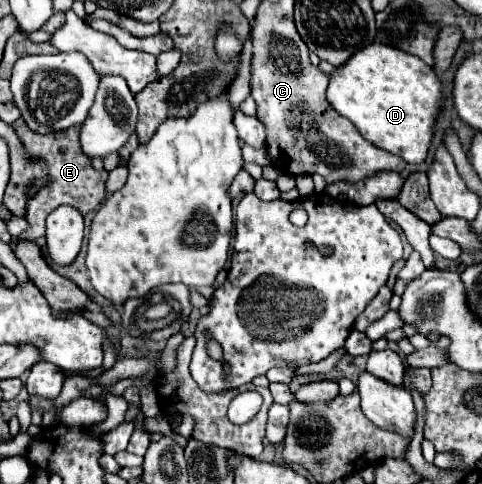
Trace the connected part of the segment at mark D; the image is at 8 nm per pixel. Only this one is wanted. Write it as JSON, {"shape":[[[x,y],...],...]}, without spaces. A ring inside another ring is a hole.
{"shape":[[[373,42],[371,46],[357,50],[345,64],[335,68],[331,72],[327,88],[327,102],[333,106],[337,114],[349,118],[365,140],[369,140],[381,150],[401,156],[407,164],[419,164],[427,156],[435,128],[435,118],[441,108],[439,98],[441,98],[441,84],[431,66],[427,66],[419,56],[407,54],[395,46],[379,42]]]}

